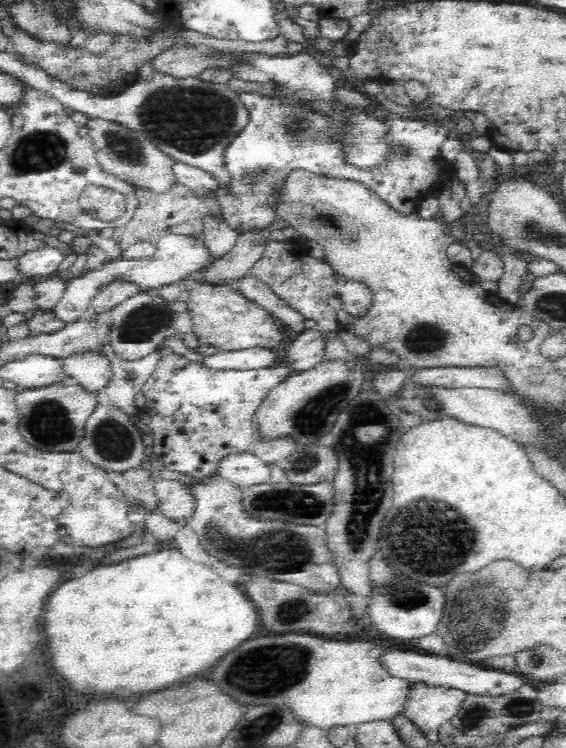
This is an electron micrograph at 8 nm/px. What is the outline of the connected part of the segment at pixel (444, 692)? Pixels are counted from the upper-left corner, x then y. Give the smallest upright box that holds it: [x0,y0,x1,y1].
[404,682,467,732]

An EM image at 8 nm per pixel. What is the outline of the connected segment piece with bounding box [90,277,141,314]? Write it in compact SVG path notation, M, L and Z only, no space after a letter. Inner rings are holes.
M114 277L112 280L104 282L96 290L96 293L90 299L90 305L97 314L102 314L102 312L108 312L111 308L114 308L114 306L120 304L120 302L126 300L126 298L139 290L141 290L139 285L129 280Z

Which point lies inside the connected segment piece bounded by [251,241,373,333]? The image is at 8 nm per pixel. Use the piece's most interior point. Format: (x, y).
(305, 283)

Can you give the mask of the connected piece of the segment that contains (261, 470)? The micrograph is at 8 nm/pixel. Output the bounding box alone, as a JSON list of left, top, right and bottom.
[219,450,272,488]

